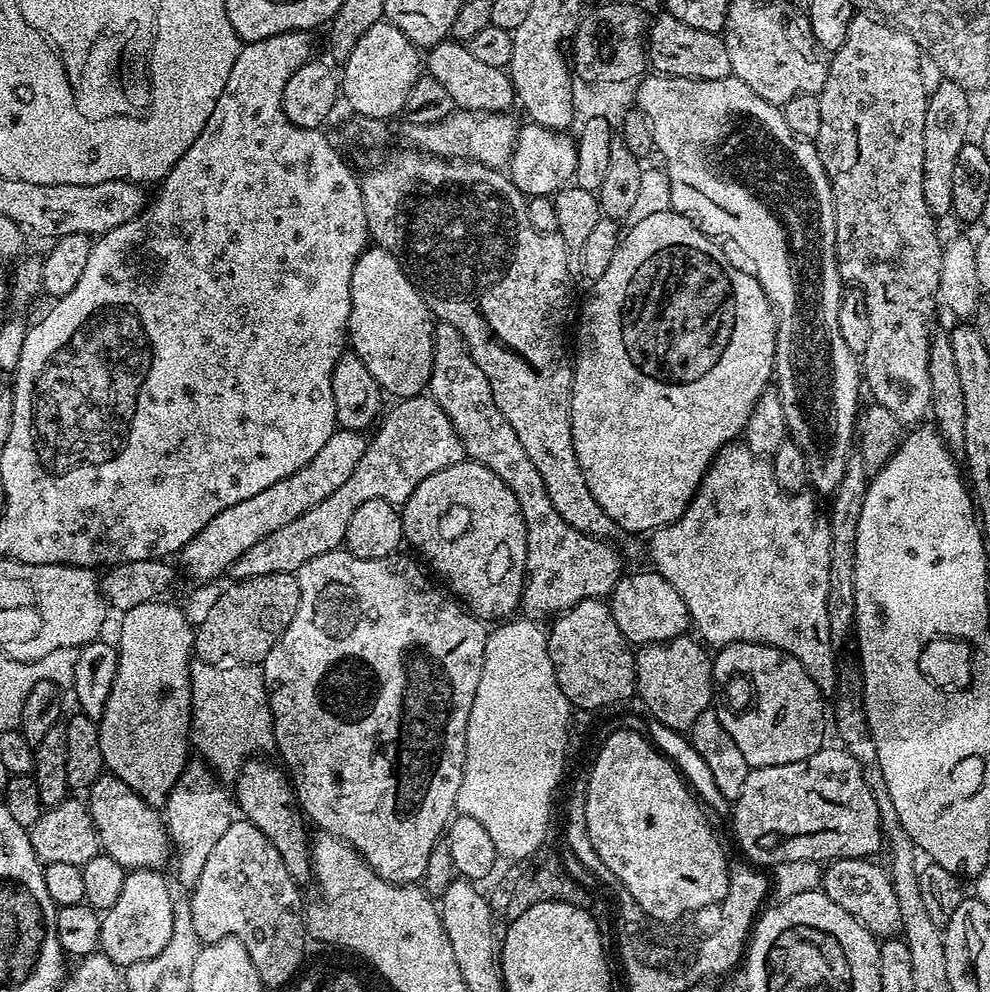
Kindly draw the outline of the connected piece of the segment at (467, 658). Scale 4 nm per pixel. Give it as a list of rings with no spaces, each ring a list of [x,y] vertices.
[[[346,550],[327,552],[318,554],[318,558],[310,558],[310,562],[306,562],[295,577],[300,587],[298,614],[294,614],[274,650],[270,650],[262,661],[264,685],[268,687],[268,705],[272,711],[275,751],[280,751],[284,759],[283,767],[290,777],[294,798],[303,815],[311,823],[313,820],[320,832],[329,832],[331,836],[345,840],[383,880],[389,880],[392,884],[416,884],[423,881],[430,850],[434,850],[437,840],[445,835],[456,812],[458,786],[462,786],[466,762],[466,726],[470,706],[474,706],[478,678],[482,678],[489,625],[473,616],[463,603],[457,602],[447,591],[439,592],[428,581],[427,574],[403,554],[386,558],[358,558]]]

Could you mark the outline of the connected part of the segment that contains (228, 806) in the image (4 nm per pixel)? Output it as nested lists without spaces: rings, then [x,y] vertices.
[[[193,759],[174,782],[174,786],[168,792],[168,801],[162,809],[162,815],[166,821],[168,839],[174,849],[174,864],[176,860],[176,876],[185,886],[191,886],[198,882],[198,876],[202,874],[202,866],[206,866],[206,858],[210,858],[210,850],[222,834],[226,834],[226,826],[230,826],[238,809],[233,797],[224,788],[215,772],[203,759]]]

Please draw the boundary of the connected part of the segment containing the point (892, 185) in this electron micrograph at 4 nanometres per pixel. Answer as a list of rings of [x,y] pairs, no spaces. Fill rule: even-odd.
[[[868,14],[853,15],[850,30],[846,34],[846,42],[837,52],[831,53],[828,61],[828,77],[819,92],[820,105],[822,106],[822,122],[818,129],[818,138],[814,141],[816,153],[828,175],[832,187],[832,205],[834,206],[834,238],[836,239],[836,261],[840,271],[841,281],[845,285],[855,286],[864,291],[866,310],[870,313],[870,338],[866,350],[862,353],[862,380],[865,385],[872,387],[871,399],[875,403],[886,406],[894,418],[898,418],[901,425],[912,426],[923,416],[929,415],[932,407],[930,398],[930,342],[934,335],[932,323],[936,320],[938,297],[940,295],[940,271],[944,250],[942,239],[936,233],[937,217],[926,206],[926,198],[922,190],[924,181],[924,135],[926,135],[926,110],[930,93],[922,84],[922,70],[920,69],[922,53],[914,38],[901,31],[900,28],[885,22],[880,18],[873,18]]]

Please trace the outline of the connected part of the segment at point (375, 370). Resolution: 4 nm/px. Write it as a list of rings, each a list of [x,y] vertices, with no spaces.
[[[379,246],[365,248],[350,278],[348,344],[351,351],[356,352],[358,358],[362,358],[362,362],[366,362],[366,370],[374,374],[381,389],[389,397],[418,396],[427,389],[434,358],[433,327],[434,317],[429,312],[426,302],[420,297],[420,289],[413,284],[412,277],[404,271],[404,267],[397,262],[396,257]]]

